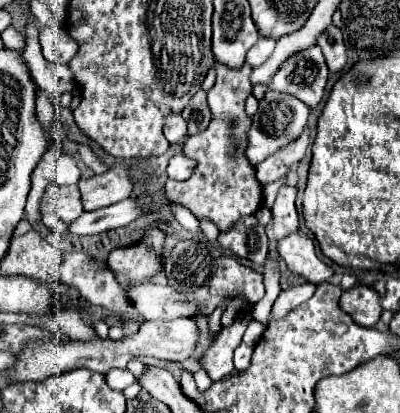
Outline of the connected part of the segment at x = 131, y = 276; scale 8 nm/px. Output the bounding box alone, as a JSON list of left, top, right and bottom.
[106,225,166,283]

